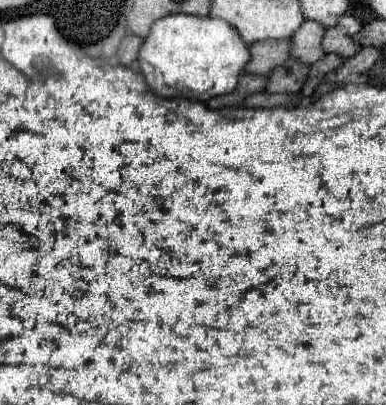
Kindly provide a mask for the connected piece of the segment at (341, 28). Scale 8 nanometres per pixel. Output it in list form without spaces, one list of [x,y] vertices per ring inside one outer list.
[[[340,16],[338,18],[338,24],[334,28],[328,28],[324,32],[324,38],[322,38],[322,50],[328,54],[328,52],[334,52],[338,54],[340,58],[350,58],[354,56],[354,52],[358,52],[358,44],[354,44],[352,36],[354,32],[358,32],[362,28],[362,22],[352,18],[352,16]]]

